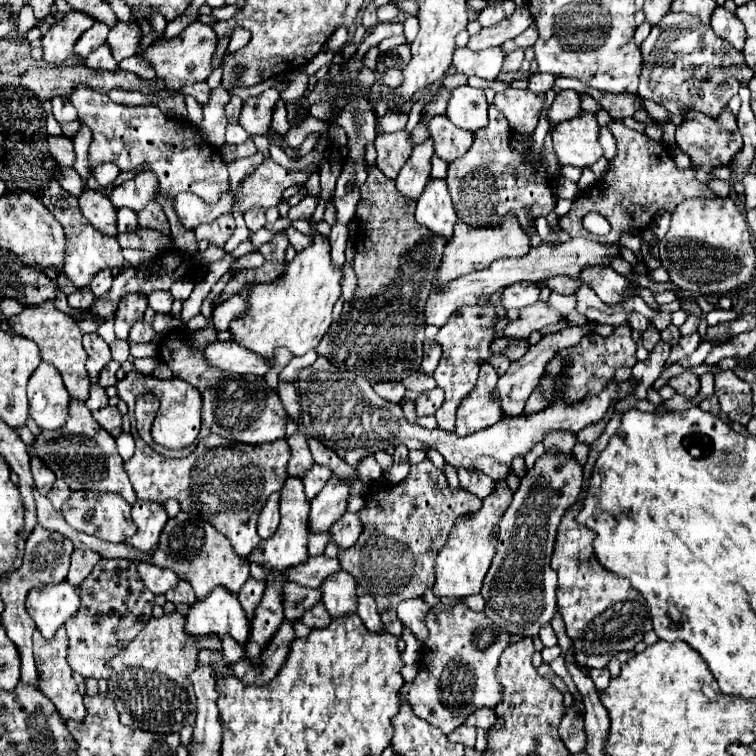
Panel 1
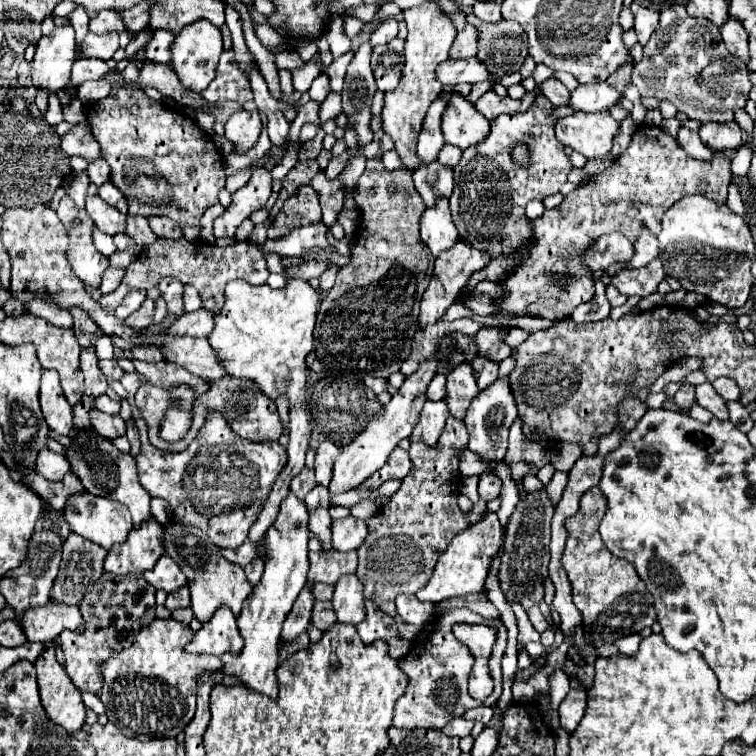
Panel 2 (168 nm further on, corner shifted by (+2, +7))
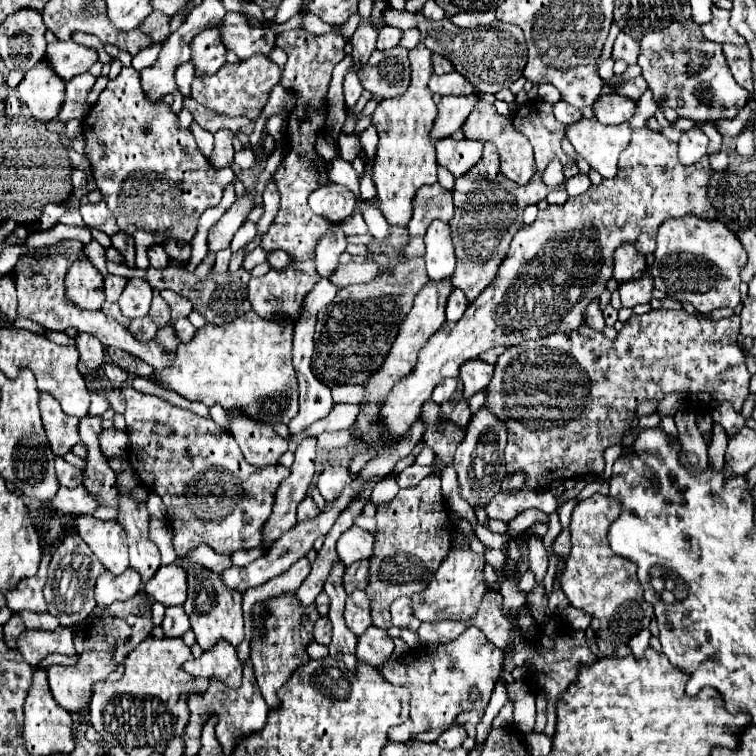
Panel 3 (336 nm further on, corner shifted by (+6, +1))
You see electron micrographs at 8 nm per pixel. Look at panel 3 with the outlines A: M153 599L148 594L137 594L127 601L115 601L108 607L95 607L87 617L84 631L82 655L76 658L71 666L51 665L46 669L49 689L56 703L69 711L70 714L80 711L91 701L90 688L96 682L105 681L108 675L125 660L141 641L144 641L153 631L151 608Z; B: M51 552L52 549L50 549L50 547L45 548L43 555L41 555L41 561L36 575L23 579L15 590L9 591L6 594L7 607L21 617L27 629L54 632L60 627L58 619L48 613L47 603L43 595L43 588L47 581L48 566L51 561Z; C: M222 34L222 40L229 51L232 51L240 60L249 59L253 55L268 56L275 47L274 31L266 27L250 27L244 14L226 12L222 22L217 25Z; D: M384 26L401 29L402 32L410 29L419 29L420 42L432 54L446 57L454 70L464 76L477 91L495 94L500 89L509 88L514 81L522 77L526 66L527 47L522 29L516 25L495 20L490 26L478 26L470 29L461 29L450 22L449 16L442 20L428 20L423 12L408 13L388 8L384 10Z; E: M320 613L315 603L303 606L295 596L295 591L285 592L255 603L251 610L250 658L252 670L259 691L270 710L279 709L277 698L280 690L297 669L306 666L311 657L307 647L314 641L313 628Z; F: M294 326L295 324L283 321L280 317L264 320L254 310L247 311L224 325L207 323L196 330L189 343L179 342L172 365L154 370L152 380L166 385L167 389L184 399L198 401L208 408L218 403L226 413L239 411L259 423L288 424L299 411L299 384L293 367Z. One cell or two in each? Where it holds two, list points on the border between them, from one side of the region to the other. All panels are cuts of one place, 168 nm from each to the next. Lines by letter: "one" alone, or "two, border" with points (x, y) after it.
A: one
B: two, border (46, 611), (36, 612), (25, 609), (16, 612)
C: one
D: one
E: one
F: one

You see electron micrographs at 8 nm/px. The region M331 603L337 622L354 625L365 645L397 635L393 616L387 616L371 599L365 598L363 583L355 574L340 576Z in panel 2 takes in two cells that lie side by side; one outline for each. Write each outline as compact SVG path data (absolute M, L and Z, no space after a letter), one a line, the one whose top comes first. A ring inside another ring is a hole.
M355 574L340 576L331 603L337 622L358 625L366 615L363 583Z
M365 598L366 615L364 620L355 625L360 639L365 645L373 641L388 640L397 635L398 628L393 616L387 616L371 599Z

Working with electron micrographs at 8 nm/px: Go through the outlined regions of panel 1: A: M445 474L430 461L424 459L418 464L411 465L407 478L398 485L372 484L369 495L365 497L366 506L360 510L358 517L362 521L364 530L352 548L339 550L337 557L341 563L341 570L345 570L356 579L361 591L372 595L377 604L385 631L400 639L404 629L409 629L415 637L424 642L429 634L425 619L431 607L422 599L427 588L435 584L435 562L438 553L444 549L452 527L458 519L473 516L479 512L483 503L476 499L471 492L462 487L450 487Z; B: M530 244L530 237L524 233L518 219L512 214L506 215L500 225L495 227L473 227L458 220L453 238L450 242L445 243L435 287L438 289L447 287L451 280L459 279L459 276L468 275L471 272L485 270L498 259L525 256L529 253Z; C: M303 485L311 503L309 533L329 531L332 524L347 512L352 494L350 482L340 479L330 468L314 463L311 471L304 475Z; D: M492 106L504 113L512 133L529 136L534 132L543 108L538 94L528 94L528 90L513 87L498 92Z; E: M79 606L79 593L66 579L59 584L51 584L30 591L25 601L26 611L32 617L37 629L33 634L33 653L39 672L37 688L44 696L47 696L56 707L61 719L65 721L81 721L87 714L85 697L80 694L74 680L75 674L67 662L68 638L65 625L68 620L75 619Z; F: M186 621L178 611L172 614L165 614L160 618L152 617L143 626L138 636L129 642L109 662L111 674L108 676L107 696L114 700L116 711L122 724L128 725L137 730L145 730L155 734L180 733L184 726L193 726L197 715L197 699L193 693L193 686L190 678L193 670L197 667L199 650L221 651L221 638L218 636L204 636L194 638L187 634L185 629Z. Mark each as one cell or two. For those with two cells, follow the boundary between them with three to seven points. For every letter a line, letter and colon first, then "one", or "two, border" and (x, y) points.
A: two, border (421, 598), (405, 599), (396, 608), (399, 622), (405, 628)
B: one
C: two, border (332, 473), (311, 500), (311, 503)
D: one
E: two, border (64, 627), (61, 627), (50, 639), (46, 639), (37, 631)
F: one

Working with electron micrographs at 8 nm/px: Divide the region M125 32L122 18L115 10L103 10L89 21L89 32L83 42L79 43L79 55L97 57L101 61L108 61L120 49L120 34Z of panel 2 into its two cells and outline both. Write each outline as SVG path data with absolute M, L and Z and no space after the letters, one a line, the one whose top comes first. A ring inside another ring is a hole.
M103 10L97 13L89 21L89 32L98 35L118 32L125 32L125 25L122 18L116 14L115 10Z
M87 32L83 42L79 43L79 55L84 57L97 57L101 61L108 61L120 49L120 34L118 32L98 35Z

